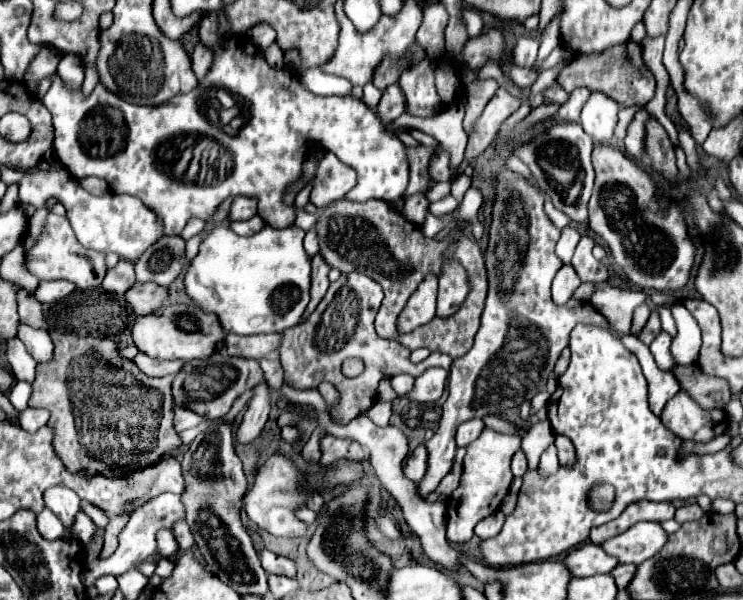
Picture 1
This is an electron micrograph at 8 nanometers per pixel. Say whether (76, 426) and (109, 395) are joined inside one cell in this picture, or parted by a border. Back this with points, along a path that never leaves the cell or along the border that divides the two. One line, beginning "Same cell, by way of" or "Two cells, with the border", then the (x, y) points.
Same cell, by way of (78, 418)

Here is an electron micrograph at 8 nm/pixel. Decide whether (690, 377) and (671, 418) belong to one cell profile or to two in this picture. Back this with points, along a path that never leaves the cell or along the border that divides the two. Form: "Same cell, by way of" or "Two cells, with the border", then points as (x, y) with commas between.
Two cells, with the border (681, 391), (687, 392), (705, 410), (725, 412)

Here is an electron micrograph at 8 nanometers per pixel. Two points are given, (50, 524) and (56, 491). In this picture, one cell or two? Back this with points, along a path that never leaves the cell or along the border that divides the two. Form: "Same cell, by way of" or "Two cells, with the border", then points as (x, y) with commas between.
Two cells, with the border (46, 507), (52, 510), (52, 513), (55, 513), (60, 518), (60, 521), (69, 528)

